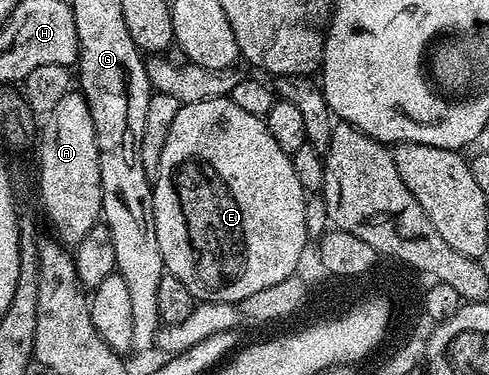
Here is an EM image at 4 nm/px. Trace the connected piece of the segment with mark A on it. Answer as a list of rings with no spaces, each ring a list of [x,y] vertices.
[[[72,90],[51,112],[45,113],[46,125],[41,125],[38,148],[38,192],[42,195],[42,206],[54,227],[53,235],[67,246],[77,246],[102,220],[102,183],[100,182],[100,162],[96,146],[96,126],[92,126],[92,114],[88,102],[81,91]]]

